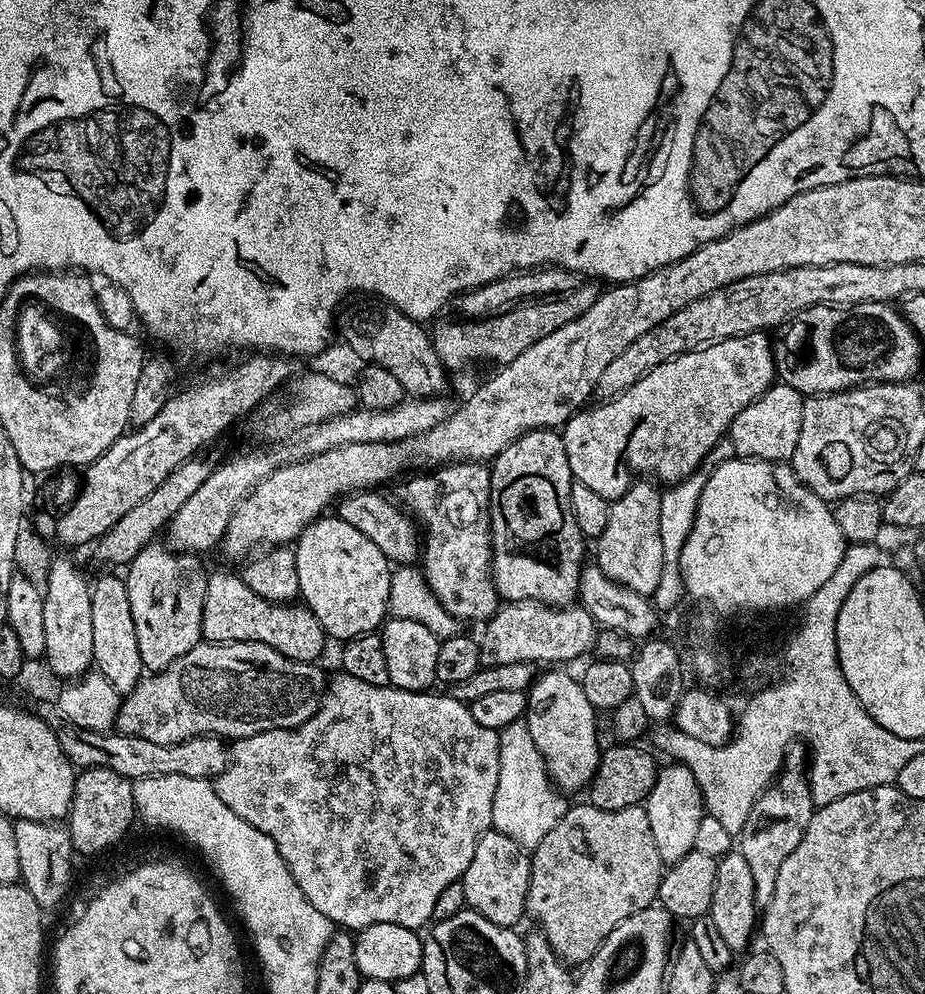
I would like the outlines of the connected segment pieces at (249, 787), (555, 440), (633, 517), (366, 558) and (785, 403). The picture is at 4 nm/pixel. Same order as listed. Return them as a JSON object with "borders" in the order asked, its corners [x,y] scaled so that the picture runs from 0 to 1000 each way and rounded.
{"borders":[[[[371,674],[364,675],[364,680],[354,685],[350,701],[346,707],[346,713],[337,719],[334,724],[326,726],[320,732],[302,732],[301,734],[288,734],[283,738],[275,738],[267,740],[261,744],[250,745],[249,764],[244,775],[239,781],[232,782],[231,792],[236,803],[240,803],[240,807],[244,807],[244,811],[249,811],[249,815],[253,815],[253,819],[257,819],[257,823],[270,827],[270,831],[275,831],[275,835],[283,835],[283,839],[288,839],[296,847],[296,851],[301,851],[301,859],[305,859],[305,863],[309,867],[309,871],[314,875],[314,879],[318,883],[318,887],[322,887],[322,891],[326,895],[326,899],[331,899],[331,903],[335,907],[335,911],[339,911],[339,915],[348,915],[348,920],[352,920],[352,924],[359,926],[360,931],[366,932],[372,936],[388,936],[396,932],[404,932],[409,928],[426,928],[430,932],[439,932],[440,934],[457,935],[459,931],[467,926],[469,920],[469,907],[474,907],[474,899],[478,899],[478,895],[482,895],[482,891],[494,888],[501,882],[504,871],[508,871],[508,863],[512,863],[512,851],[517,851],[517,843],[524,835],[532,833],[532,816],[534,815],[534,795],[538,792],[538,763],[541,762],[541,738],[535,732],[526,732],[512,726],[512,718],[509,711],[499,706],[495,706],[491,701],[483,698],[470,700],[470,695],[459,694],[457,696],[440,696],[434,692],[413,690],[400,690],[400,686],[387,686],[387,682],[383,682],[378,678],[374,678]]],[[[583,431],[576,435],[570,435],[561,439],[547,453],[543,453],[531,464],[530,474],[530,505],[528,506],[528,518],[530,520],[530,534],[532,536],[532,557],[534,566],[532,569],[532,585],[536,588],[536,597],[546,605],[551,604],[579,604],[583,608],[598,610],[614,610],[627,599],[627,576],[634,570],[631,564],[631,547],[634,540],[625,533],[625,525],[621,525],[621,517],[616,513],[616,493],[621,486],[621,480],[616,473],[616,461],[612,461],[612,449],[610,440],[604,434],[596,431]]],[[[701,481],[689,482],[677,497],[661,504],[655,533],[642,543],[643,570],[672,590],[698,601],[711,594],[711,581],[716,581],[716,537],[711,533],[715,492],[704,486],[708,487]]],[[[351,517],[324,536],[318,554],[322,569],[323,603],[337,615],[339,622],[344,622],[351,641],[359,643],[360,640],[366,646],[375,646],[384,640],[406,636],[416,627],[421,619],[419,603],[424,581],[422,565],[413,553],[409,553],[409,549],[396,541],[396,537],[383,533],[383,529],[370,525],[362,517]]],[[[836,384],[826,395],[806,412],[794,421],[787,431],[786,442],[791,444],[796,459],[805,463],[855,464],[863,449],[863,436],[867,434],[867,412],[870,397],[858,392],[858,388],[846,384]]]]}

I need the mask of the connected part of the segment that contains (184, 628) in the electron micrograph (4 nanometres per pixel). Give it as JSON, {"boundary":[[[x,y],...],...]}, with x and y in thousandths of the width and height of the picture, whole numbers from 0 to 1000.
{"boundary":[[[173,545],[159,547],[149,558],[145,560],[143,566],[137,568],[136,587],[138,589],[138,597],[141,598],[141,618],[145,618],[145,638],[149,642],[149,658],[154,658],[154,666],[157,673],[161,677],[174,676],[179,670],[184,670],[184,666],[192,666],[192,662],[197,662],[197,658],[205,658],[205,654],[210,654],[212,648],[217,647],[221,635],[218,634],[218,614],[223,606],[223,594],[225,593],[226,576],[221,575],[221,567],[215,558],[206,555],[187,555],[185,551]]]}

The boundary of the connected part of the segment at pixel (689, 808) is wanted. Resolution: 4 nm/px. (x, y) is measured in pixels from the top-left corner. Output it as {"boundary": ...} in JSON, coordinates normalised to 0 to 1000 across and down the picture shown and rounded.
{"boundary":[[[723,768],[723,773],[715,772],[695,810],[703,823],[703,839],[707,839],[707,851],[711,853],[714,864],[719,870],[733,867],[742,858],[750,854],[750,842],[755,840],[755,827],[763,820],[761,804],[757,798],[750,779],[742,770]]]}

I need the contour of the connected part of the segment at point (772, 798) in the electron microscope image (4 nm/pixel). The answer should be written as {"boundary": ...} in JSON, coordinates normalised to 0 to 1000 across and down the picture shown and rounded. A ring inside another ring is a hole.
{"boundary":[[[857,746],[848,757],[843,776],[829,795],[816,805],[811,821],[806,823],[806,831],[802,831],[800,836],[798,855],[811,871],[818,910],[828,911],[835,906],[837,887],[841,887],[841,875],[845,875],[845,867],[858,859],[863,847],[867,847],[867,839],[871,839],[871,831],[876,831],[882,810],[872,785],[872,770],[872,752],[868,747]]]}

